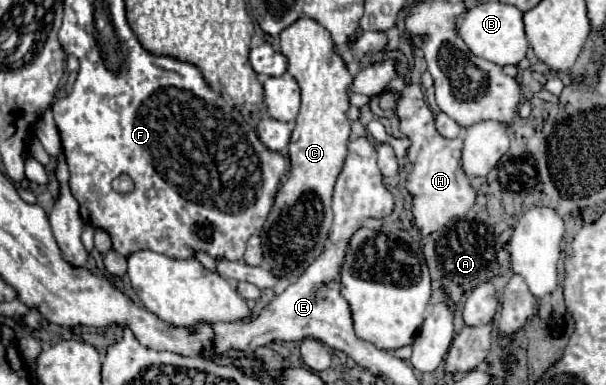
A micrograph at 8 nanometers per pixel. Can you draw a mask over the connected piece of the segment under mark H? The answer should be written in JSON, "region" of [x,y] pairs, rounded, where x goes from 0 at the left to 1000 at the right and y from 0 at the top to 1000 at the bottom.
{"region":[[[675,218],[662,239],[629,239],[625,275],[632,286],[649,286],[658,312],[658,343],[675,358],[678,379],[672,390],[672,416],[678,426],[678,447],[672,457],[672,494],[682,509],[682,561],[685,582],[698,608],[711,608],[731,587],[744,566],[757,566],[771,556],[771,545],[784,530],[787,494],[777,483],[777,462],[764,447],[761,431],[761,358],[731,358],[718,332],[718,301],[701,265],[698,234],[691,218]]]}

